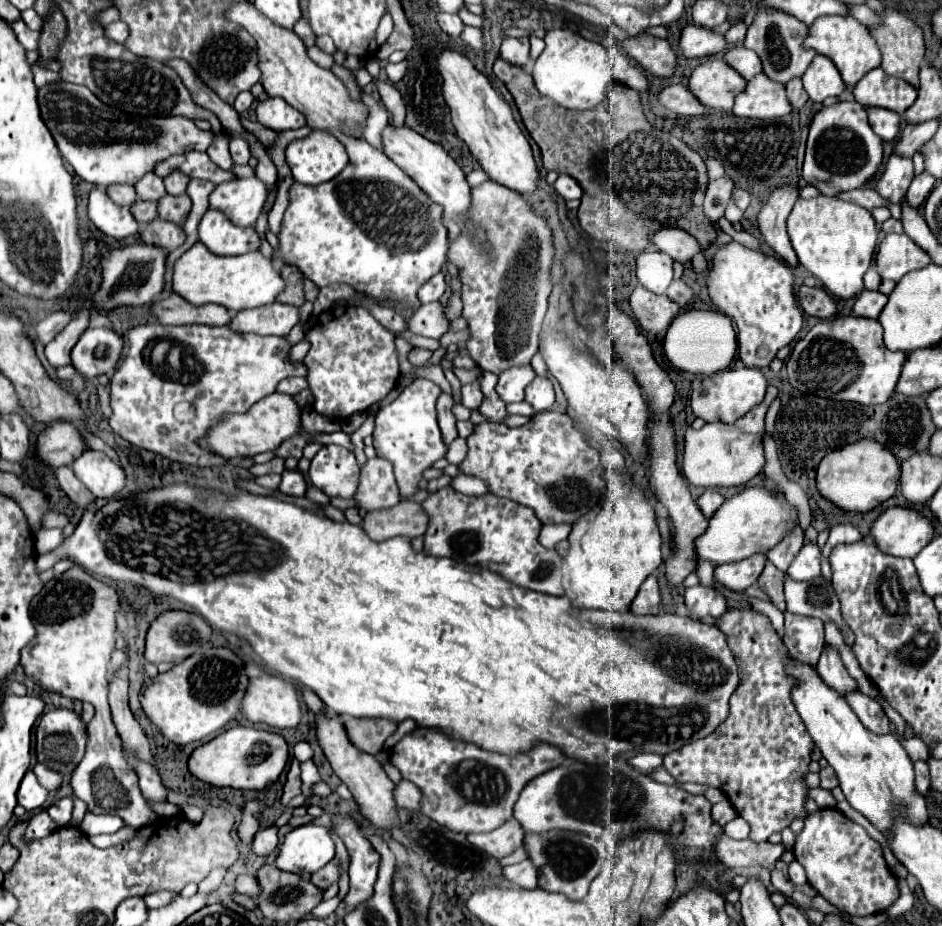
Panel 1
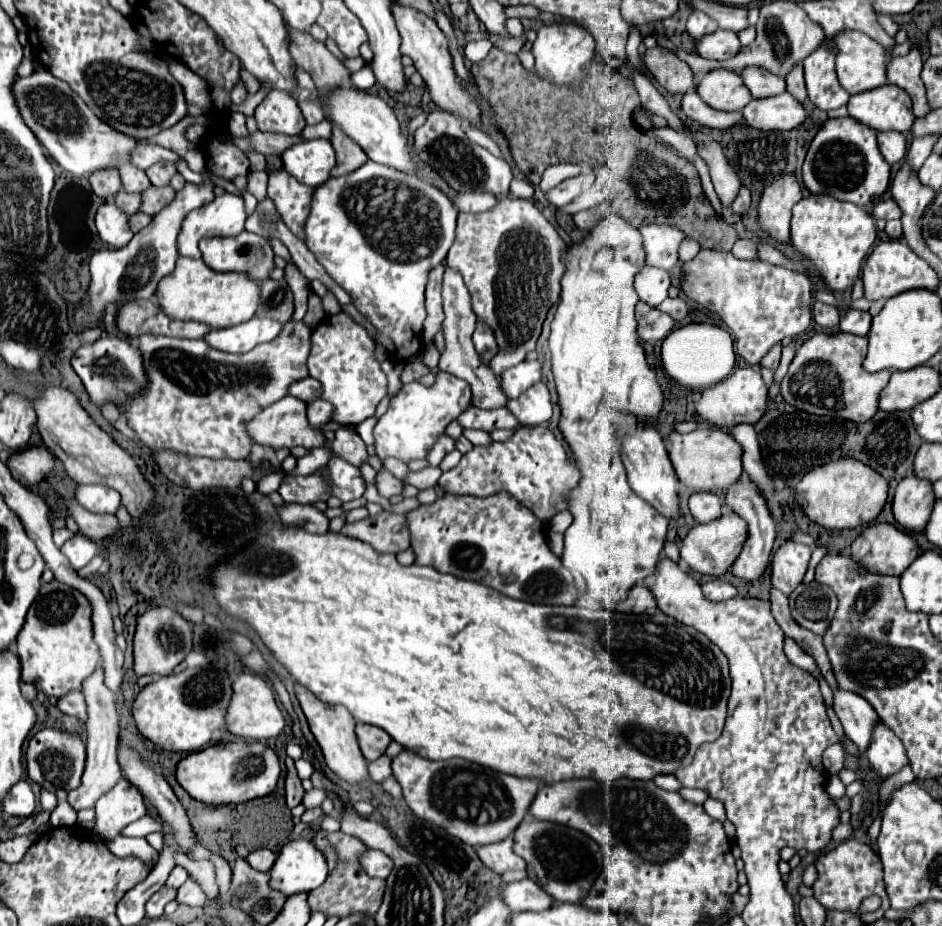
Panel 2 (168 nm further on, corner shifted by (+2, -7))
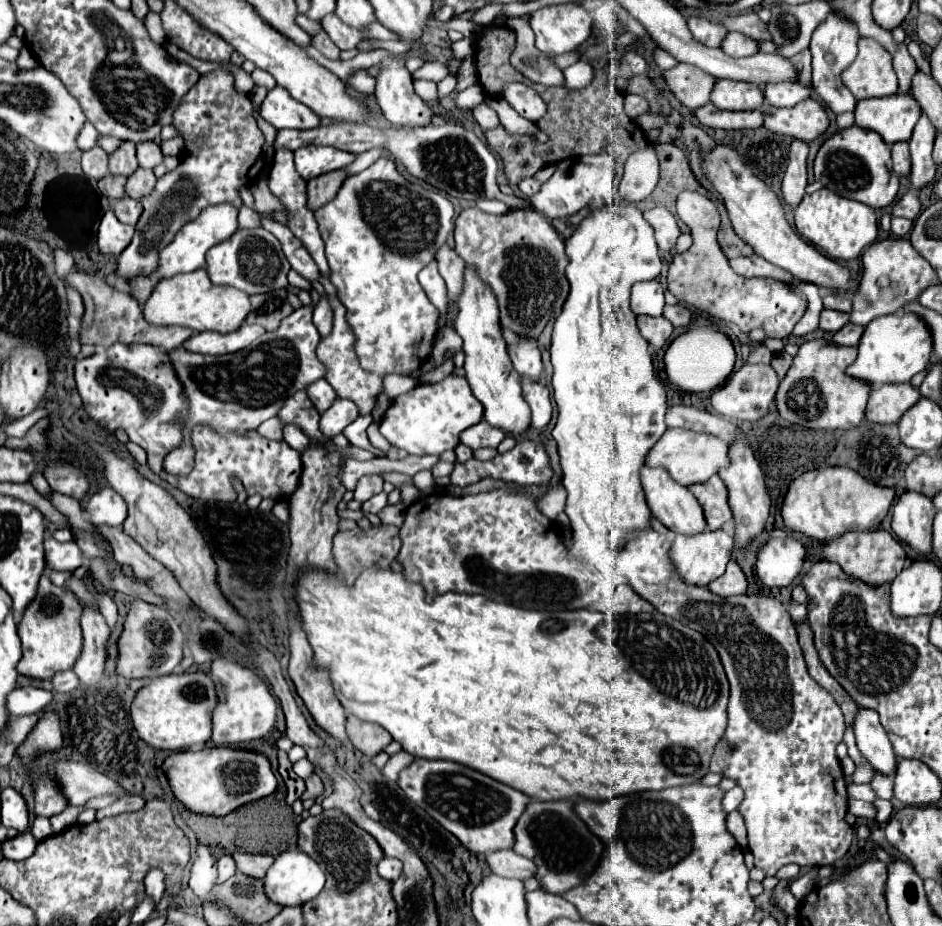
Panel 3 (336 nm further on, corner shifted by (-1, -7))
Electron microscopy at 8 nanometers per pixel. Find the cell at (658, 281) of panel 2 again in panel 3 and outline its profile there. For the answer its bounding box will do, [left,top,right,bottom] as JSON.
[631,281,663,315]

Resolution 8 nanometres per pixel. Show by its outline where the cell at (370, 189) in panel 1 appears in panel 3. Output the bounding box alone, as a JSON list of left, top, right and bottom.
[315,157,455,375]

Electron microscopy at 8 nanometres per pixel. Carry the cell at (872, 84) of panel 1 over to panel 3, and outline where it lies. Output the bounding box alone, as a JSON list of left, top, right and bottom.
[855,93,919,143]

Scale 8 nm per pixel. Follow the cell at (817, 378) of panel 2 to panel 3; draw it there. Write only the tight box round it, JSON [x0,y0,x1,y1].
[777,339,871,429]

